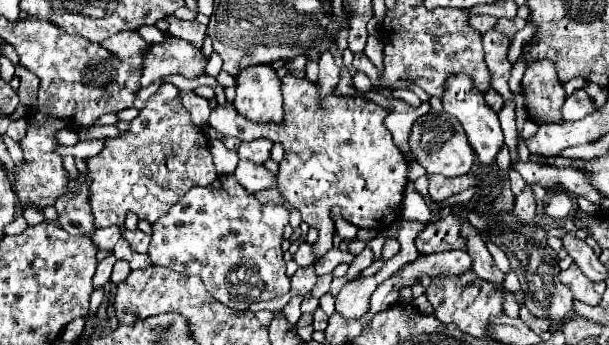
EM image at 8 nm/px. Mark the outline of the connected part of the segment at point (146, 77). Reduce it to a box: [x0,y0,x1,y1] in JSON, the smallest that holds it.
[142,36,206,86]

